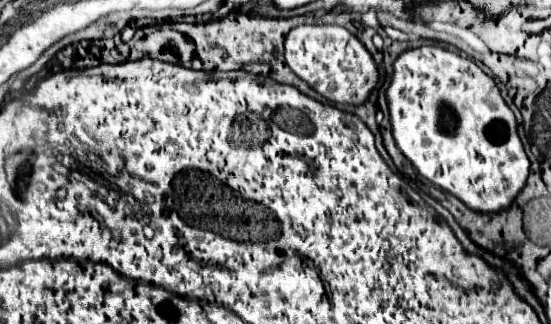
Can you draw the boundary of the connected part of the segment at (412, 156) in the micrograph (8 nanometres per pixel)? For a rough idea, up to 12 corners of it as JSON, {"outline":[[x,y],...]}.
{"outline":[[435,44],[393,62],[395,146],[479,214],[527,184],[513,110]]}

